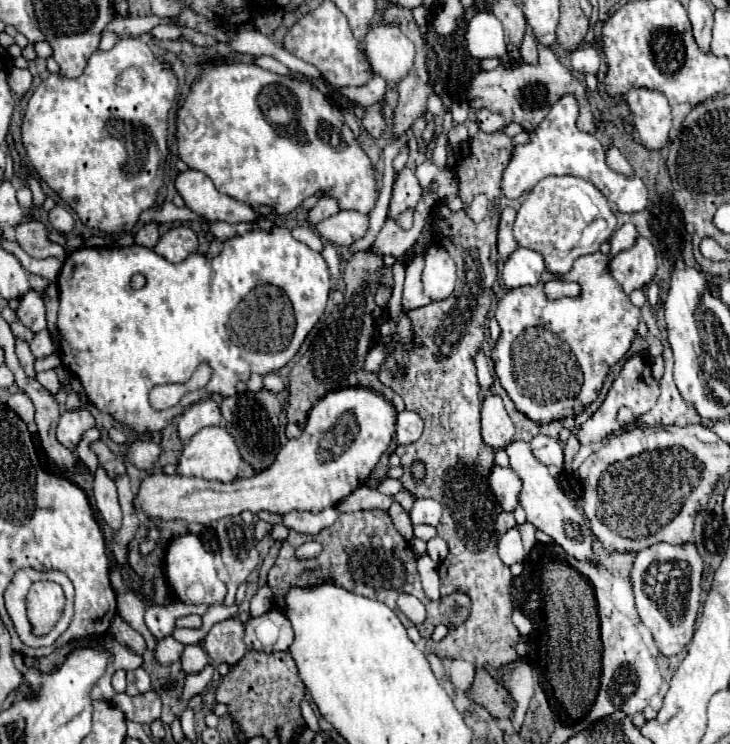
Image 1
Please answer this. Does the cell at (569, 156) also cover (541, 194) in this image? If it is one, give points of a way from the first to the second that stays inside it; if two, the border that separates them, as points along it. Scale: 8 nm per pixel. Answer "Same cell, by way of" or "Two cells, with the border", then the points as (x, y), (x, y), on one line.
Two cells, with the border (522, 199), (546, 177), (571, 175), (581, 177), (592, 183), (598, 191), (602, 192), (602, 195), (606, 197), (615, 211)

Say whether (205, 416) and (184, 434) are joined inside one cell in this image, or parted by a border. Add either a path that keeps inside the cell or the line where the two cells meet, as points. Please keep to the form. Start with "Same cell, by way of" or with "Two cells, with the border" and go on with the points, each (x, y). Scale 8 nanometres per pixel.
Same cell, by way of (196, 425)

